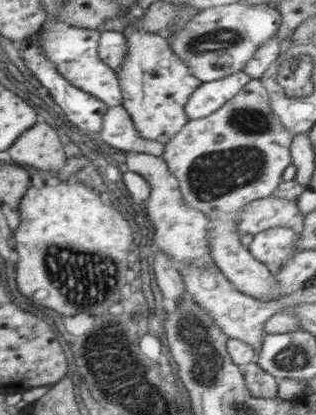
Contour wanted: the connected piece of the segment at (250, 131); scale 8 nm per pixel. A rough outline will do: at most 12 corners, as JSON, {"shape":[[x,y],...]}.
{"shape":[[251,79],[190,119],[162,158],[210,220],[231,286],[266,302],[278,281],[240,243],[239,212],[292,163],[292,131]]}

